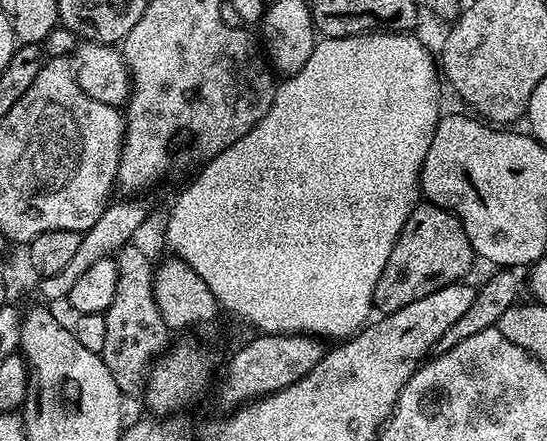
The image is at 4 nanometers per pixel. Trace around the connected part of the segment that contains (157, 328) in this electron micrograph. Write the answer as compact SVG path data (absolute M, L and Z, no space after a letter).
M134 242L126 244L116 254L116 298L104 313L108 327L104 350L100 354L104 366L108 366L112 378L116 378L116 386L120 386L123 394L143 391L154 361L171 347L172 337L172 329L164 322L164 318L160 318L160 306L156 306L155 265L150 264L149 258L136 245Z

